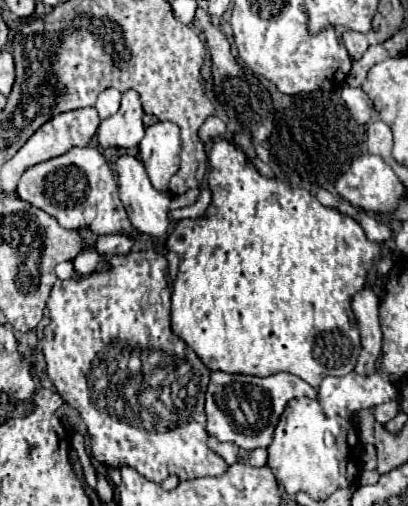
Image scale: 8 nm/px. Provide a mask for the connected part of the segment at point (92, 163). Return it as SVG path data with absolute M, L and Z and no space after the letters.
M94 146L70 148L70 152L64 152L62 156L28 168L22 174L16 192L22 200L56 218L62 228L86 228L94 234L124 234L130 238L138 236L138 230L130 224L124 204L118 198L116 176L104 154Z

